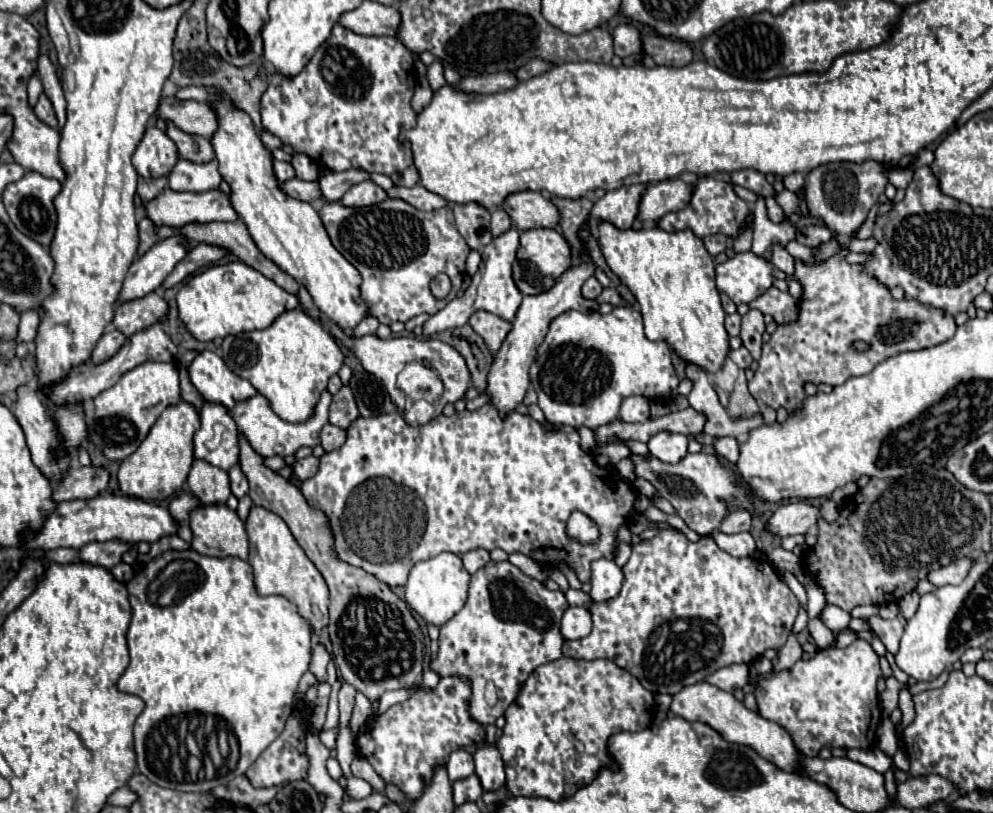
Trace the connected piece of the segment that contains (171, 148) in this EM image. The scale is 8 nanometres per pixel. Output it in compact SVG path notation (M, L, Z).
M156 125L146 127L142 141L138 143L132 163L142 177L162 177L172 171L178 161L178 151L174 141L160 131Z

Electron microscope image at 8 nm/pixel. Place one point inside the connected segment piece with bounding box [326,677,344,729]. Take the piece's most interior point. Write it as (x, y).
(332, 721)

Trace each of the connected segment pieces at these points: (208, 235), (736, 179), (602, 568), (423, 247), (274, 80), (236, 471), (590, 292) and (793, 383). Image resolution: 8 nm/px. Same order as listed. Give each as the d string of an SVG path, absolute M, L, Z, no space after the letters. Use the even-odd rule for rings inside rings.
M242 221L232 223L190 223L180 227L180 233L186 235L194 243L212 243L226 247L230 253L234 253L240 261L250 265L252 269L260 271L264 277L274 281L284 291L298 295L300 285L286 273L282 273L270 259L266 259L258 247L254 245L246 225Z
M740 169L740 171L732 171L732 183L734 185L740 185L740 187L746 187L754 193L762 193L764 197L770 197L770 195L776 195L772 185L764 179L762 173L758 173L756 169Z
M598 559L590 565L590 597L592 601L606 601L620 593L624 575L622 569L610 559Z
M386 199L370 207L346 207L340 201L326 201L318 215L332 245L360 271L362 299L370 303L370 313L380 323L406 323L420 313L434 315L460 291L470 247L458 233L450 207L420 211L402 199ZM438 273L446 273L452 281L452 291L442 301L436 301L430 293L430 281Z
M334 25L332 35L318 47L314 57L294 77L282 77L272 73L268 89L262 93L262 127L276 135L282 143L294 147L298 153L306 153L320 165L328 165L332 171L346 171L350 167L362 167L370 173L392 175L412 165L410 143L400 139L402 127L414 125L416 113L410 105L416 87L416 69L412 51L408 51L396 37L364 37L356 35L342 25Z
M236 463L234 467L230 467L230 469L228 469L228 475L230 475L230 487L232 487L232 493L234 493L238 499L244 497L244 495L248 493L248 479L246 479L246 475L242 473L240 465Z
M590 277L586 283L584 283L584 287L582 287L582 293L584 293L584 297L586 299L594 299L594 297L598 297L600 293L602 293L602 285L600 285L600 281L596 279L596 277Z
M840 251L838 255L830 257L828 261L820 263L820 265L802 265L800 261L796 261L796 279L802 285L802 299L800 299L800 315L794 323L788 325L780 325L768 343L764 343L762 347L762 359L758 363L758 369L754 373L754 379L748 383L750 393L764 401L766 405L770 405L772 409L784 407L790 411L798 409L806 397L804 393L804 385L806 383L828 383L828 385L842 385L846 379L850 377L858 377L858 375L866 375L870 373L878 363L882 363L888 357L894 357L902 351L916 351L916 349L926 349L926 347L934 347L940 345L944 341L948 341L950 337L954 337L956 333L956 323L954 317L934 309L934 307L926 307L922 303L916 301L894 301L890 297L890 289L882 283L878 283L876 279L868 277L864 273L862 265L848 265L844 261L848 251ZM854 341L868 341L872 345L870 351L864 353L856 353L852 349Z

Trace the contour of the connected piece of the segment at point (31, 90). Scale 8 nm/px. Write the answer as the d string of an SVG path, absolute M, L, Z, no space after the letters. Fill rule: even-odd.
M32 73L30 81L28 81L28 101L30 101L30 107L34 107L34 103L38 101L42 93L42 83L40 83L40 77L36 73Z

